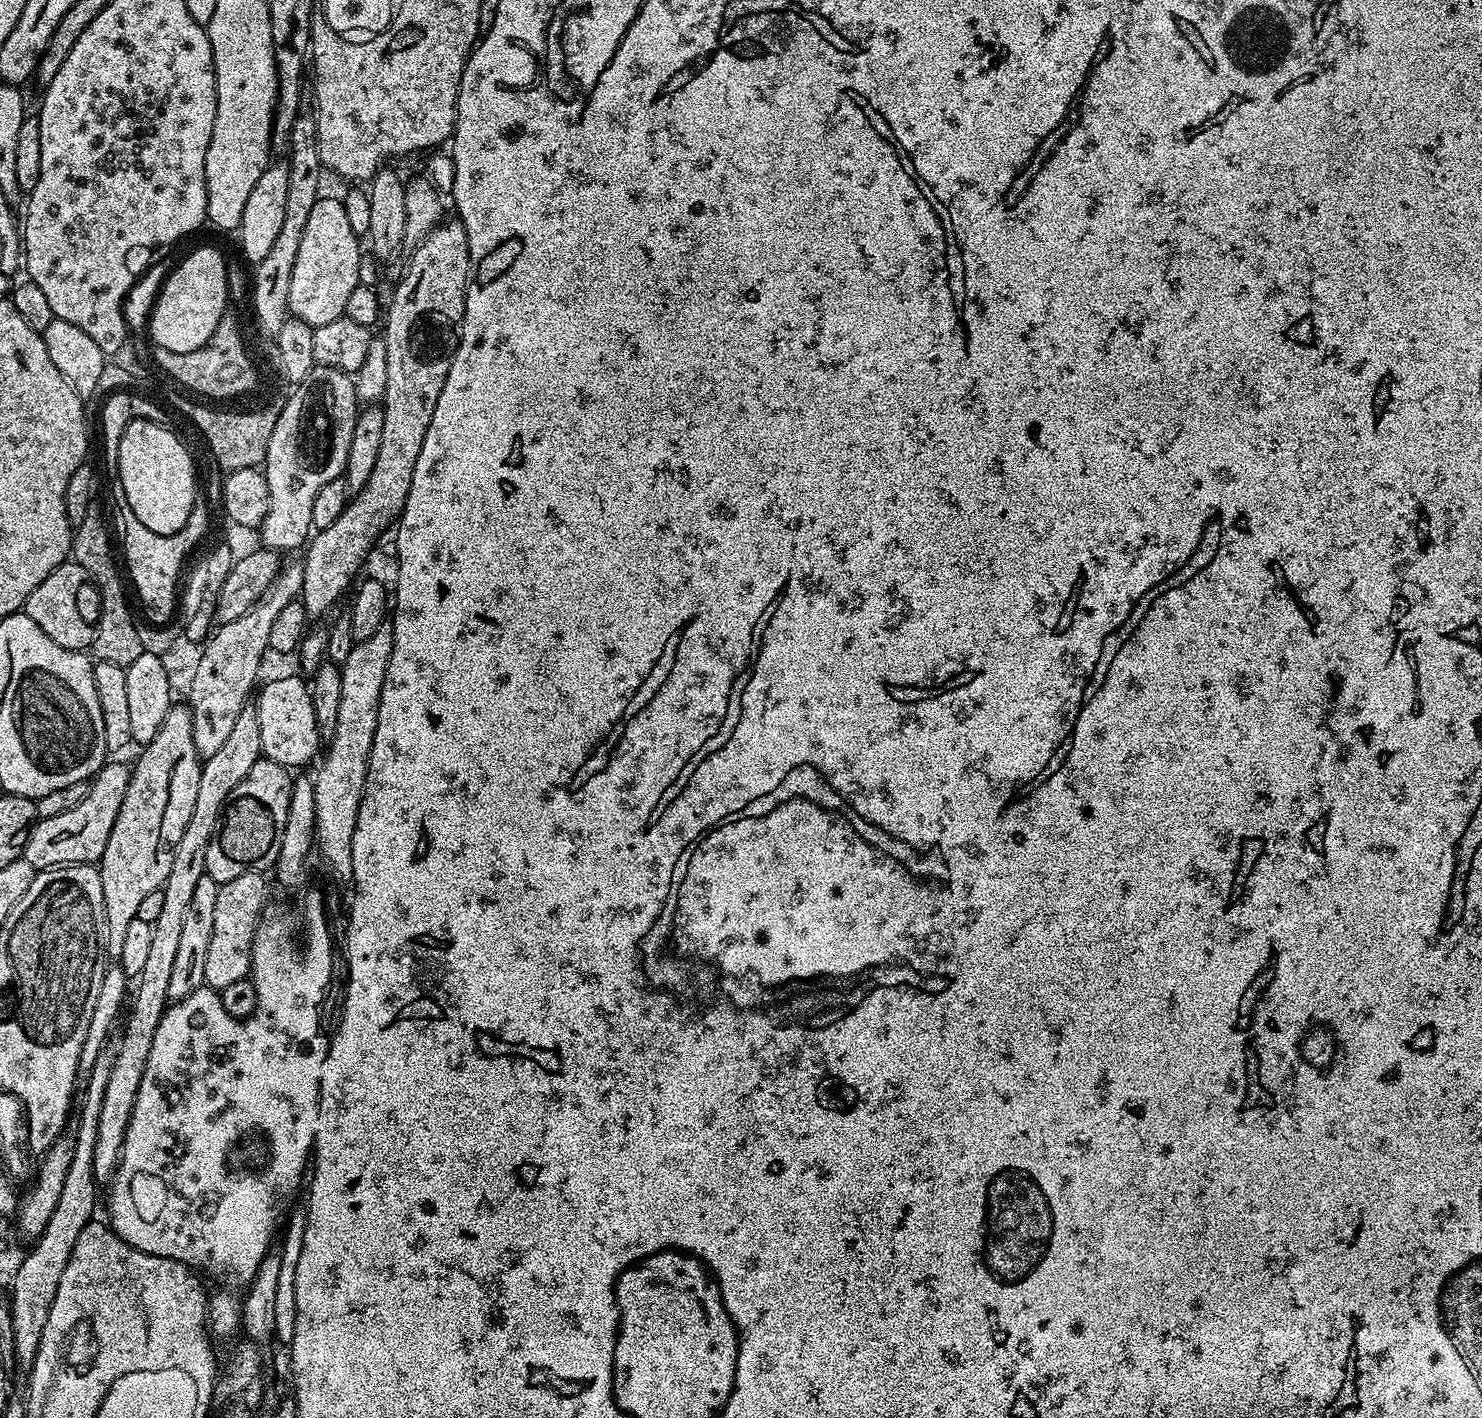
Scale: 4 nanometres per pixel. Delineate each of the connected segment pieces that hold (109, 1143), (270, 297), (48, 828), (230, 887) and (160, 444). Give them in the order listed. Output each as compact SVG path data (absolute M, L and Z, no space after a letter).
M245 706L242 714L234 718L234 726L226 737L226 743L215 754L210 754L203 761L198 778L198 802L194 802L194 814L190 814L190 822L186 822L186 834L182 834L182 842L178 842L178 850L174 854L174 866L170 866L170 874L164 883L164 897L162 898L162 911L158 914L156 923L152 925L154 934L150 945L150 955L142 970L142 974L135 981L134 995L130 1000L132 1013L128 1016L128 1025L124 1028L124 1037L120 1040L120 1050L112 1059L110 1070L110 1082L106 1084L106 1094L102 1096L102 1111L98 1116L98 1142L94 1148L94 1178L97 1185L107 1186L112 1182L112 1175L116 1173L116 1167L120 1164L122 1146L126 1138L126 1126L130 1126L130 1118L134 1110L134 1102L138 1098L138 1086L142 1082L142 1074L146 1070L146 1058L150 1054L150 1046L154 1042L154 1030L158 1030L158 1022L164 1016L164 1009L170 1003L168 991L170 990L170 973L174 970L174 958L178 954L178 945L182 935L182 925L188 917L188 911L192 909L194 902L194 889L198 886L198 878L206 873L204 870L204 855L206 846L214 834L214 830L220 821L220 815L224 809L224 803L230 798L230 790L250 774L254 762L262 759L262 733L258 726L258 714L255 707Z
M301 110L296 115L292 133L288 136L286 163L290 170L290 194L286 194L286 215L282 221L282 230L278 239L265 256L259 257L256 273L250 276L250 301L252 312L256 315L256 324L264 332L275 334L282 330L288 319L288 299L290 298L290 274L294 274L294 262L298 258L298 246L302 242L302 233L306 230L306 222L310 219L310 210L314 210L314 202L322 195L320 179L326 175L326 169L318 150L318 130L316 129L316 113L312 110Z
M105 763L98 775L91 781L86 798L78 806L65 810L62 814L54 814L54 818L37 819L32 827L30 838L26 842L23 860L30 862L38 870L46 868L62 868L66 864L96 864L106 850L106 842L110 842L110 830L114 830L114 818L118 818L118 810L122 810L122 798L126 798L126 786L132 777L129 765Z
M251 872L242 874L239 878L230 878L230 882L220 885L214 905L214 931L206 953L204 984L207 987L221 990L239 980L249 979L254 934L264 914L264 899L268 896L268 884L264 879L261 873Z
M134 420L126 426L122 434L121 446L117 458L118 481L122 486L123 503L142 522L142 526L154 530L154 534L174 534L186 526L186 518L190 518L194 502L198 499L196 492L196 468L192 465L192 456L188 448L163 423L148 420Z

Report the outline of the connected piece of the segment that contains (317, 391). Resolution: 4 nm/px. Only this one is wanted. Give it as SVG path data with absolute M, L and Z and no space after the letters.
M315 366L308 376L291 390L292 397L286 402L283 401L280 417L272 428L268 449L264 455L262 471L266 486L270 490L270 506L258 529L259 543L281 554L287 554L291 548L305 547L313 531L310 514L314 510L314 498L318 498L318 490L322 490L326 482L334 482L343 477L346 454L350 454L350 437L354 435L354 422L358 411L355 379L337 368Z

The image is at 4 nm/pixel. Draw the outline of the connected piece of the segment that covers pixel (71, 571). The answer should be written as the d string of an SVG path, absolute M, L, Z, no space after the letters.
M65 562L59 564L38 586L34 586L34 594L26 598L23 612L31 618L46 634L46 638L58 642L58 646L66 646L66 650L83 652L91 649L92 640L96 637L96 630L91 619L84 617L84 612L80 609L80 591L84 588L84 583L89 583L88 571L81 564L75 562Z

